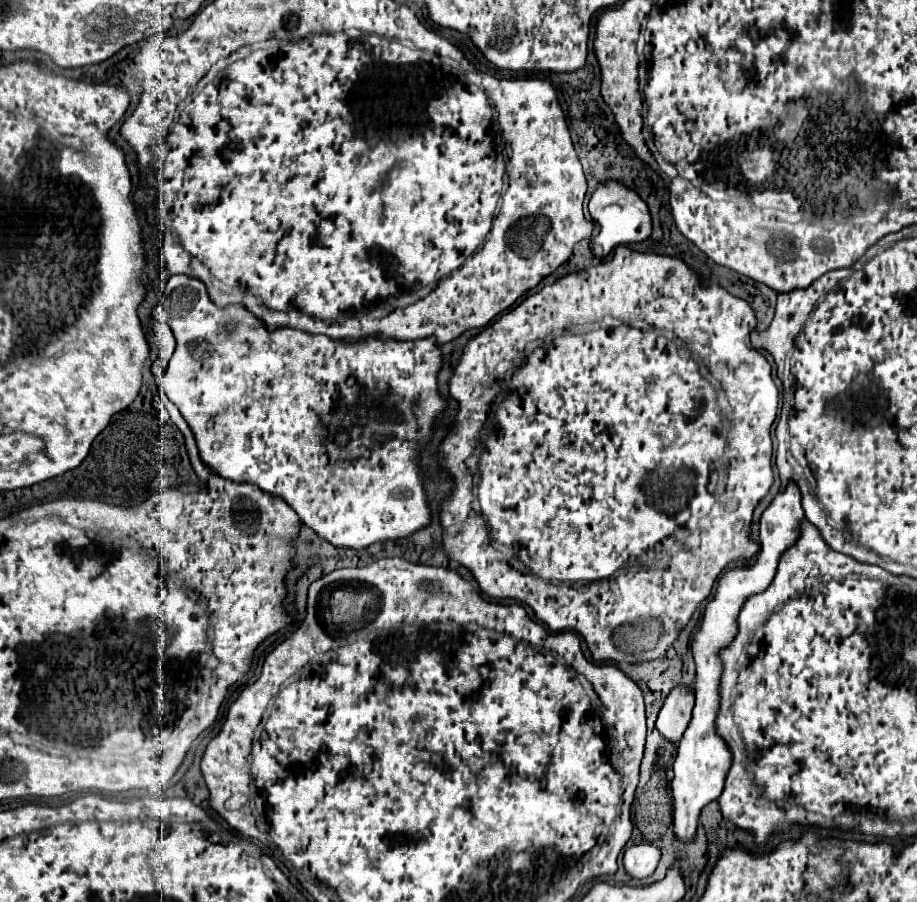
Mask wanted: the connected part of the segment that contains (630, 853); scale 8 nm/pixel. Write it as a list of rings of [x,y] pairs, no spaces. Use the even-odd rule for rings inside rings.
[[[639,843],[639,845],[631,845],[625,849],[623,863],[631,877],[645,879],[655,871],[659,859],[661,859],[659,847],[655,847],[651,843]]]

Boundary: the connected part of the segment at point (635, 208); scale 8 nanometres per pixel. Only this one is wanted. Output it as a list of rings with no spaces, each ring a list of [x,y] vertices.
[[[619,181],[601,183],[595,189],[595,193],[589,201],[589,213],[591,213],[593,223],[599,227],[599,231],[591,237],[591,251],[599,259],[607,257],[619,245],[641,243],[651,235],[651,215],[649,215],[645,201]]]

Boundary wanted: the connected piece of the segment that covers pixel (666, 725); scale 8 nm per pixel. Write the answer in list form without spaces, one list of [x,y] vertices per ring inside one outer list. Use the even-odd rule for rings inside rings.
[[[677,685],[667,695],[659,719],[657,719],[657,731],[671,743],[681,741],[681,733],[685,733],[685,725],[691,721],[691,709],[693,709],[695,693],[689,689],[689,685]]]

